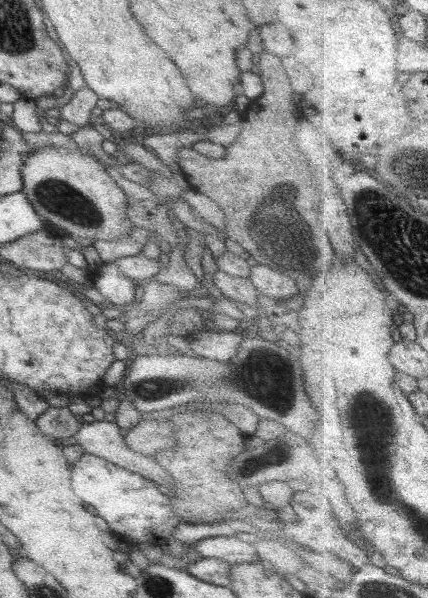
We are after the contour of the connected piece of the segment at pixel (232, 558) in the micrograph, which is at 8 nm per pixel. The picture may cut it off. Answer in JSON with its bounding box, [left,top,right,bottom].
[194,537,259,564]

